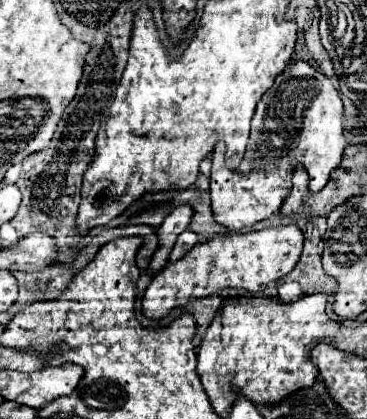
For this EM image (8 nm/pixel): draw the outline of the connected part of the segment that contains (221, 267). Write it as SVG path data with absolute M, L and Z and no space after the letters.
M289 224L277 228L265 228L253 234L223 234L205 244L197 244L179 262L169 262L165 270L153 276L149 288L143 294L143 314L149 320L161 320L171 310L183 308L199 298L213 296L223 288L241 288L251 294L265 290L269 282L275 282L289 274L303 250L303 232Z

